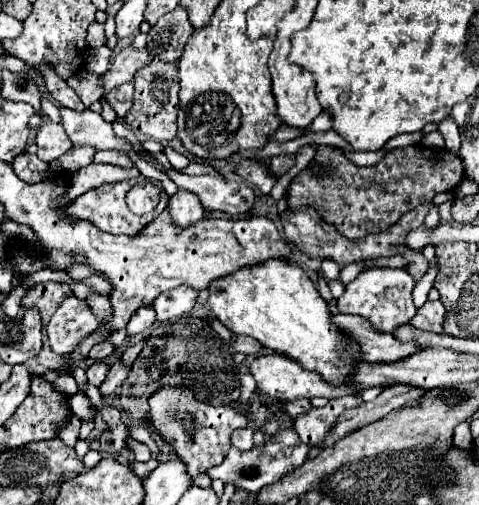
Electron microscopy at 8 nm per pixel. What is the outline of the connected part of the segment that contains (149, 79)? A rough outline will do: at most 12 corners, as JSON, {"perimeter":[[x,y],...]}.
{"perimeter":[[150,62],[134,78],[126,124],[176,138],[176,66]]}

